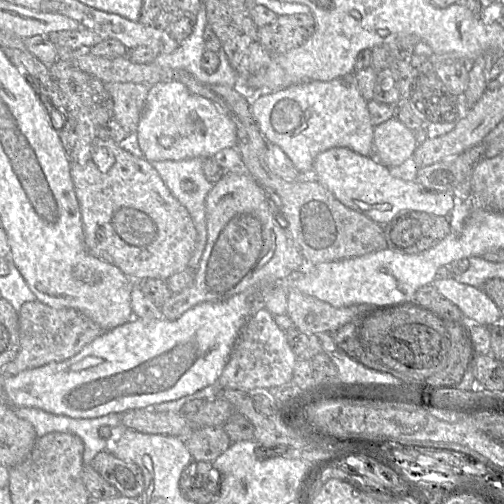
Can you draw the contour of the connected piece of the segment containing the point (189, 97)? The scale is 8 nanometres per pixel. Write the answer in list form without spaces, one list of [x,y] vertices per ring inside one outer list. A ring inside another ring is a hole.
[[[171,81],[150,86],[137,136],[143,157],[149,162],[205,159],[225,148],[235,148],[237,127],[212,101],[192,93],[180,82]]]

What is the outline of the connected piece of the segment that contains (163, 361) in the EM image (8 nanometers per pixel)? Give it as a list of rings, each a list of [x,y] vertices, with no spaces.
[[[249,288],[223,302],[204,302],[173,321],[132,318],[121,326],[104,331],[69,359],[5,376],[4,401],[14,408],[38,408],[71,418],[97,418],[145,409],[194,394],[218,383],[241,329],[260,306],[260,293],[259,288]]]

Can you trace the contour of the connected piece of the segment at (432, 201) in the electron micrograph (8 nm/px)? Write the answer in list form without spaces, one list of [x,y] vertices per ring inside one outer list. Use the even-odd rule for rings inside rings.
[[[345,147],[330,148],[318,154],[314,160],[312,177],[346,207],[381,225],[389,223],[402,211],[449,216],[456,206],[456,199],[451,192],[426,190],[415,180],[396,178],[374,156],[363,156]]]

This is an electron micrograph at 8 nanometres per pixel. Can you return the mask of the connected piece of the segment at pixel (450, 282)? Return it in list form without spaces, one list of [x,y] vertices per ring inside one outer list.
[[[454,278],[435,279],[431,285],[442,297],[455,304],[468,322],[488,327],[502,323],[499,308],[483,288],[460,283]]]

